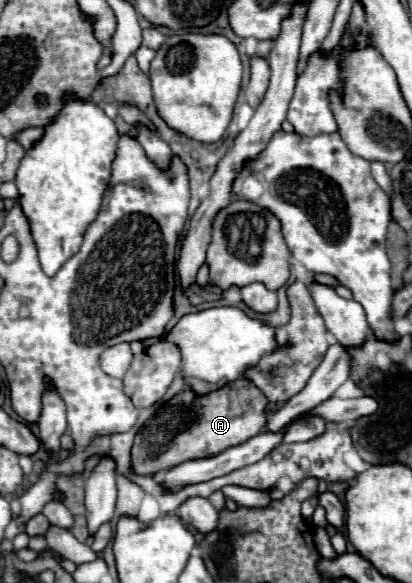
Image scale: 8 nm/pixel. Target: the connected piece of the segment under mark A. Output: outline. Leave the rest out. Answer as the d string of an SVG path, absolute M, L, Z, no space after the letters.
M239 378L205 396L195 396L191 388L185 388L169 402L163 402L137 432L131 452L133 468L137 474L157 474L187 460L215 456L263 432L269 416L267 396L249 378Z

